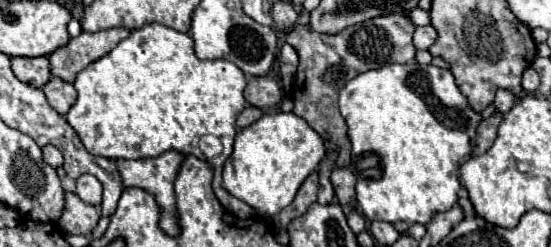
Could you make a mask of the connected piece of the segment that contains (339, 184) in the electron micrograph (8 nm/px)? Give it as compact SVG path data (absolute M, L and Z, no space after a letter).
M335 169L331 173L331 183L341 205L347 205L355 197L355 175L349 169Z

